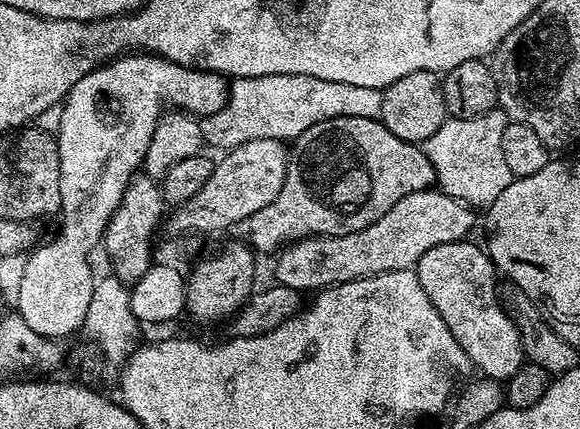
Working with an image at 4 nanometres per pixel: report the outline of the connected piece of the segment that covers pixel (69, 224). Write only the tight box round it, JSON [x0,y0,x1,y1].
[16,54,230,338]

